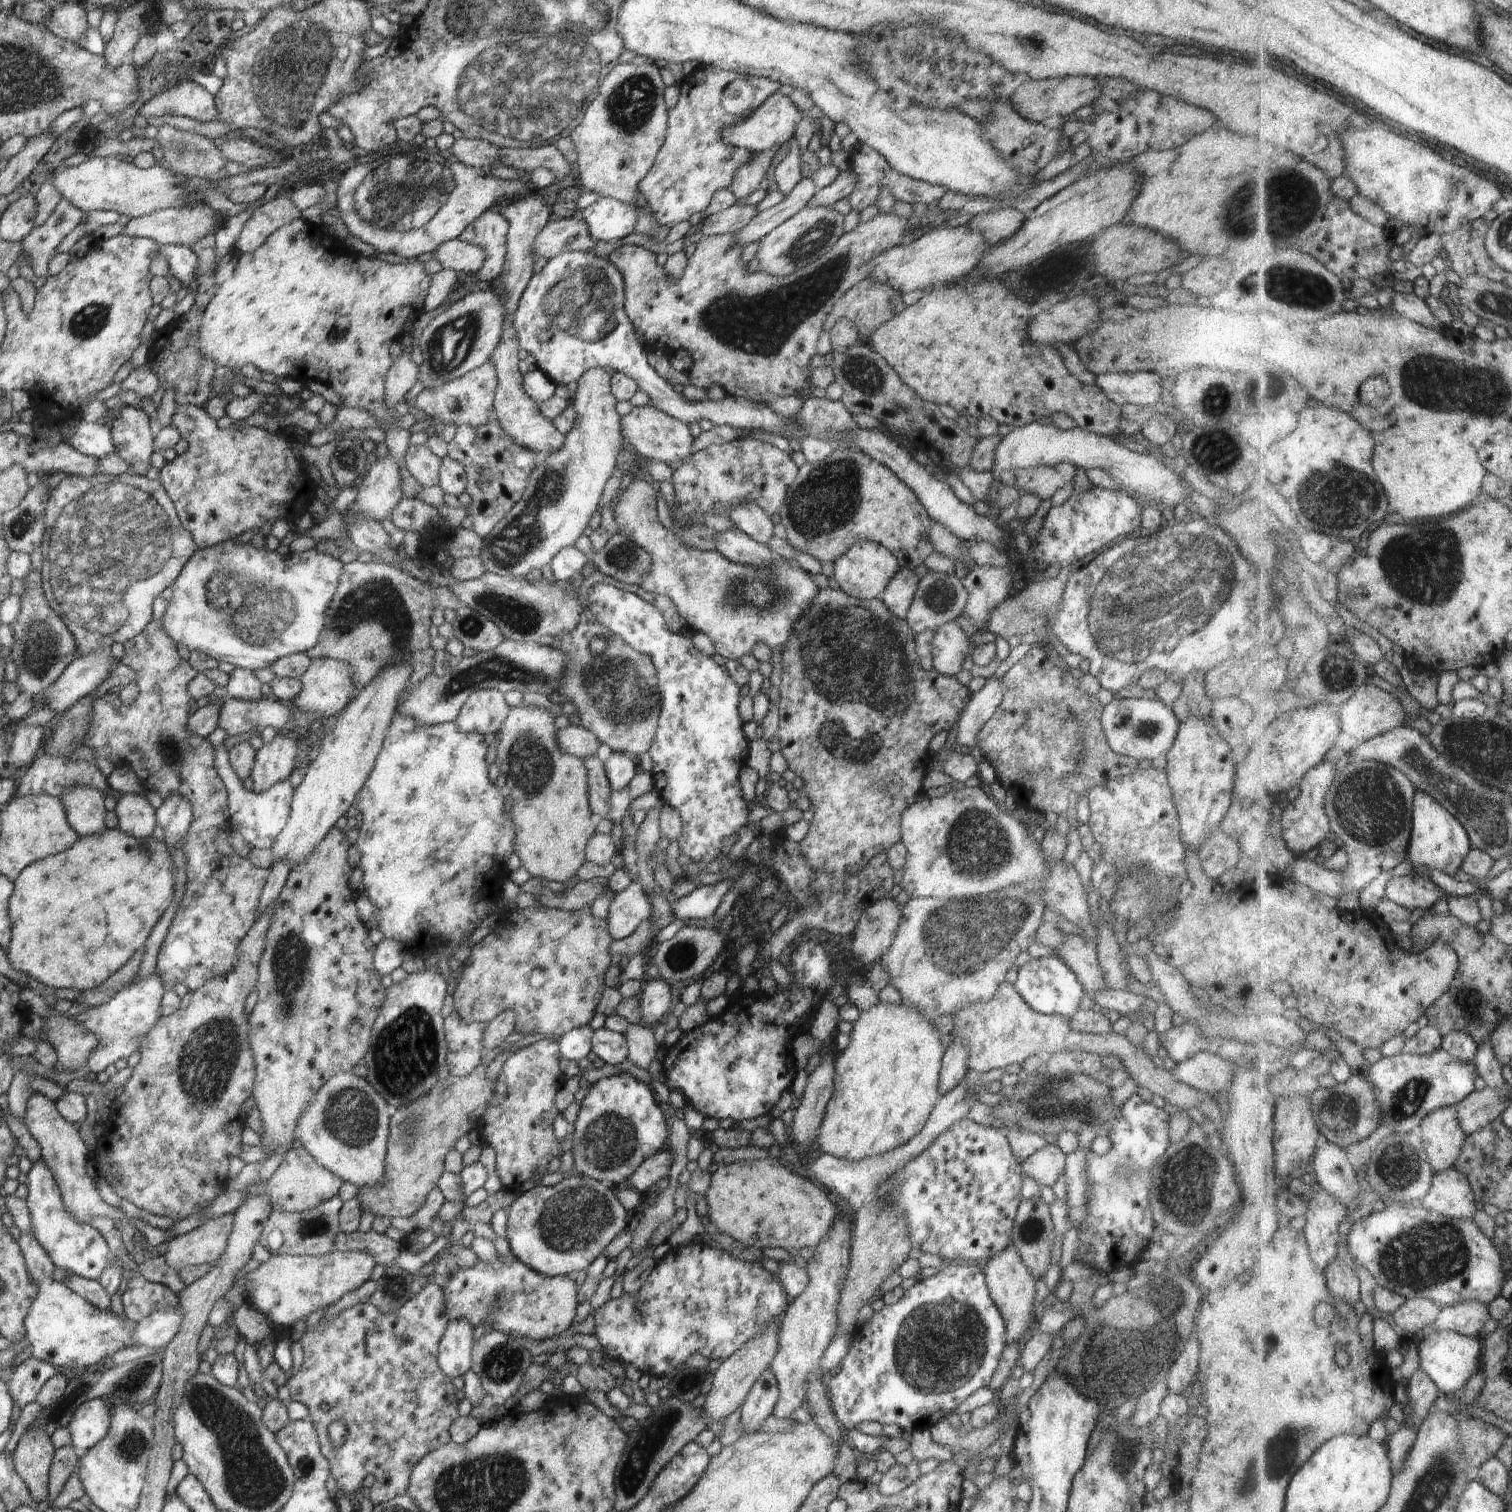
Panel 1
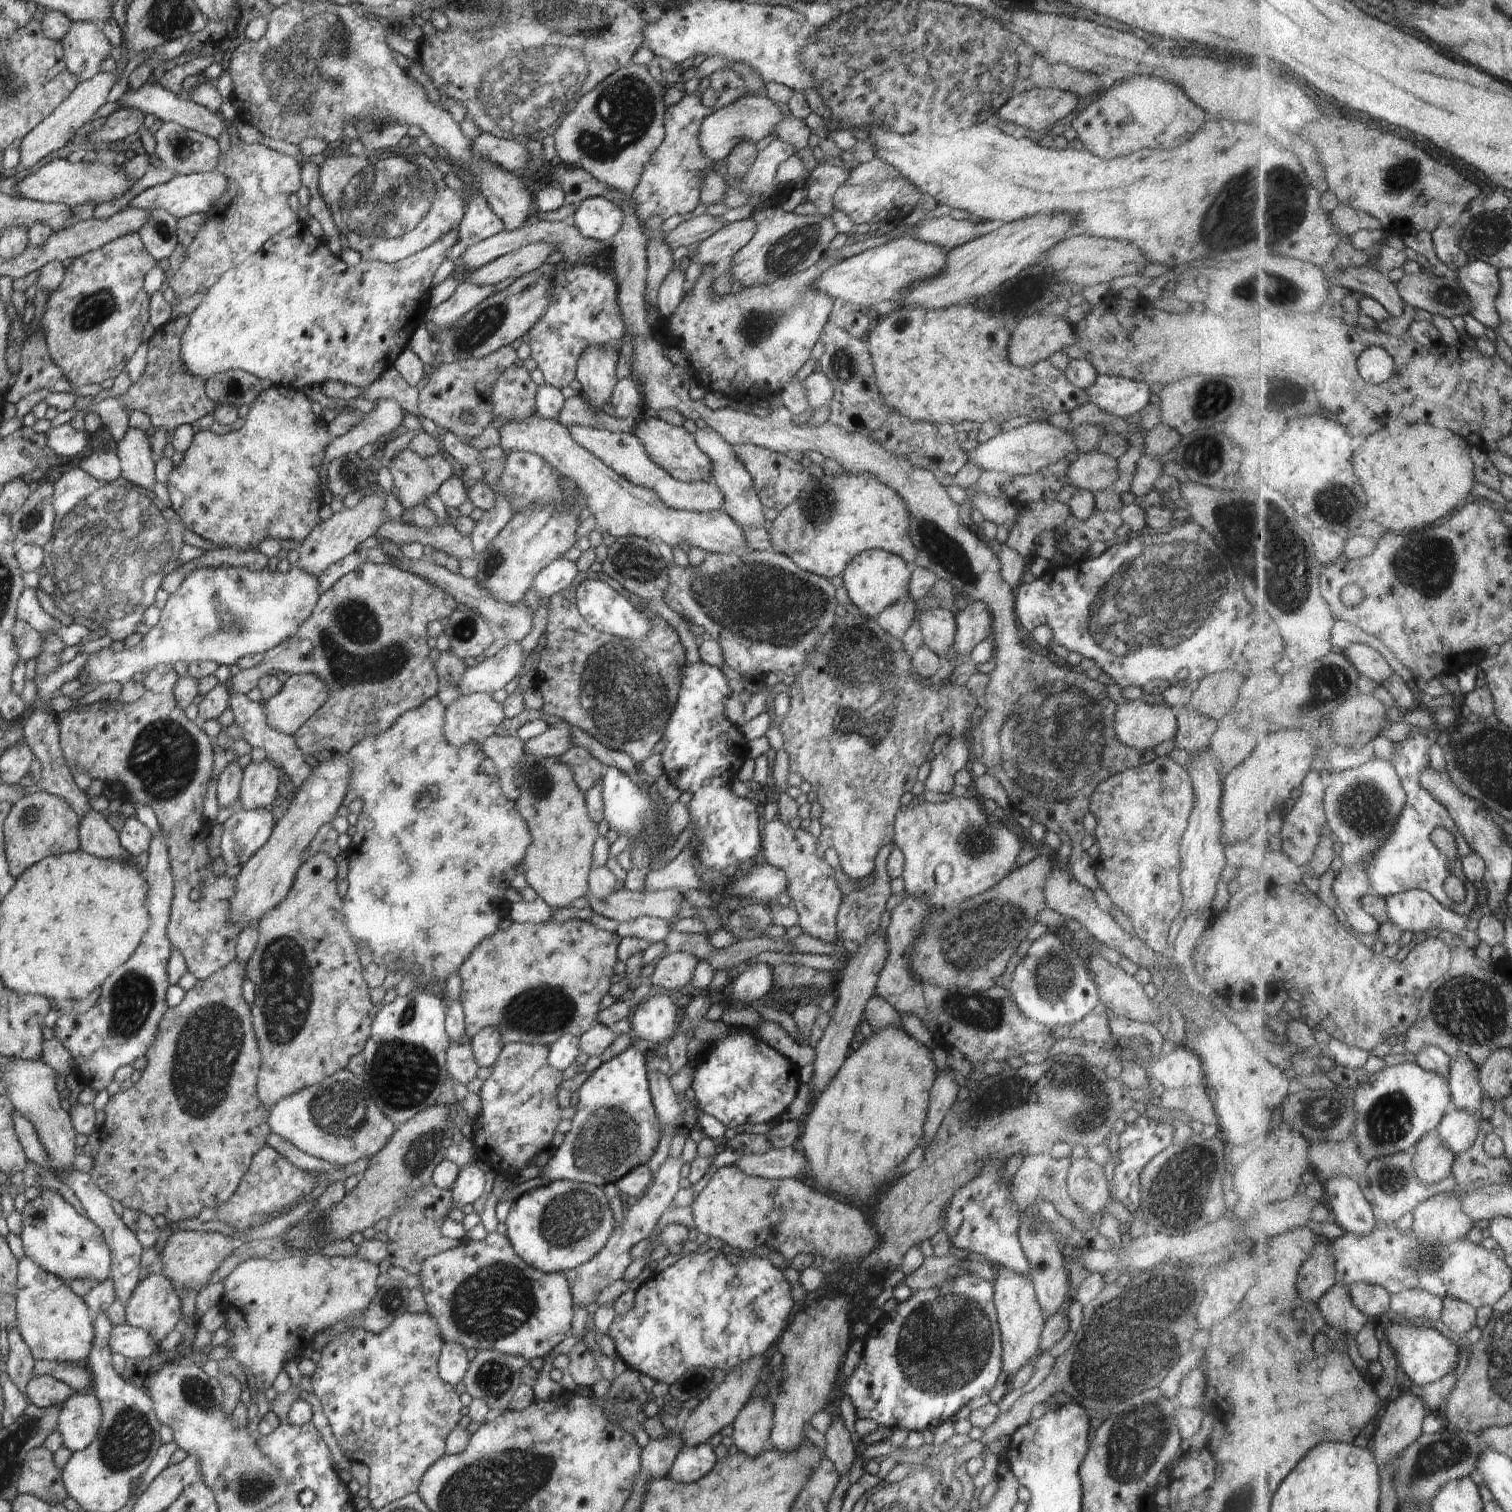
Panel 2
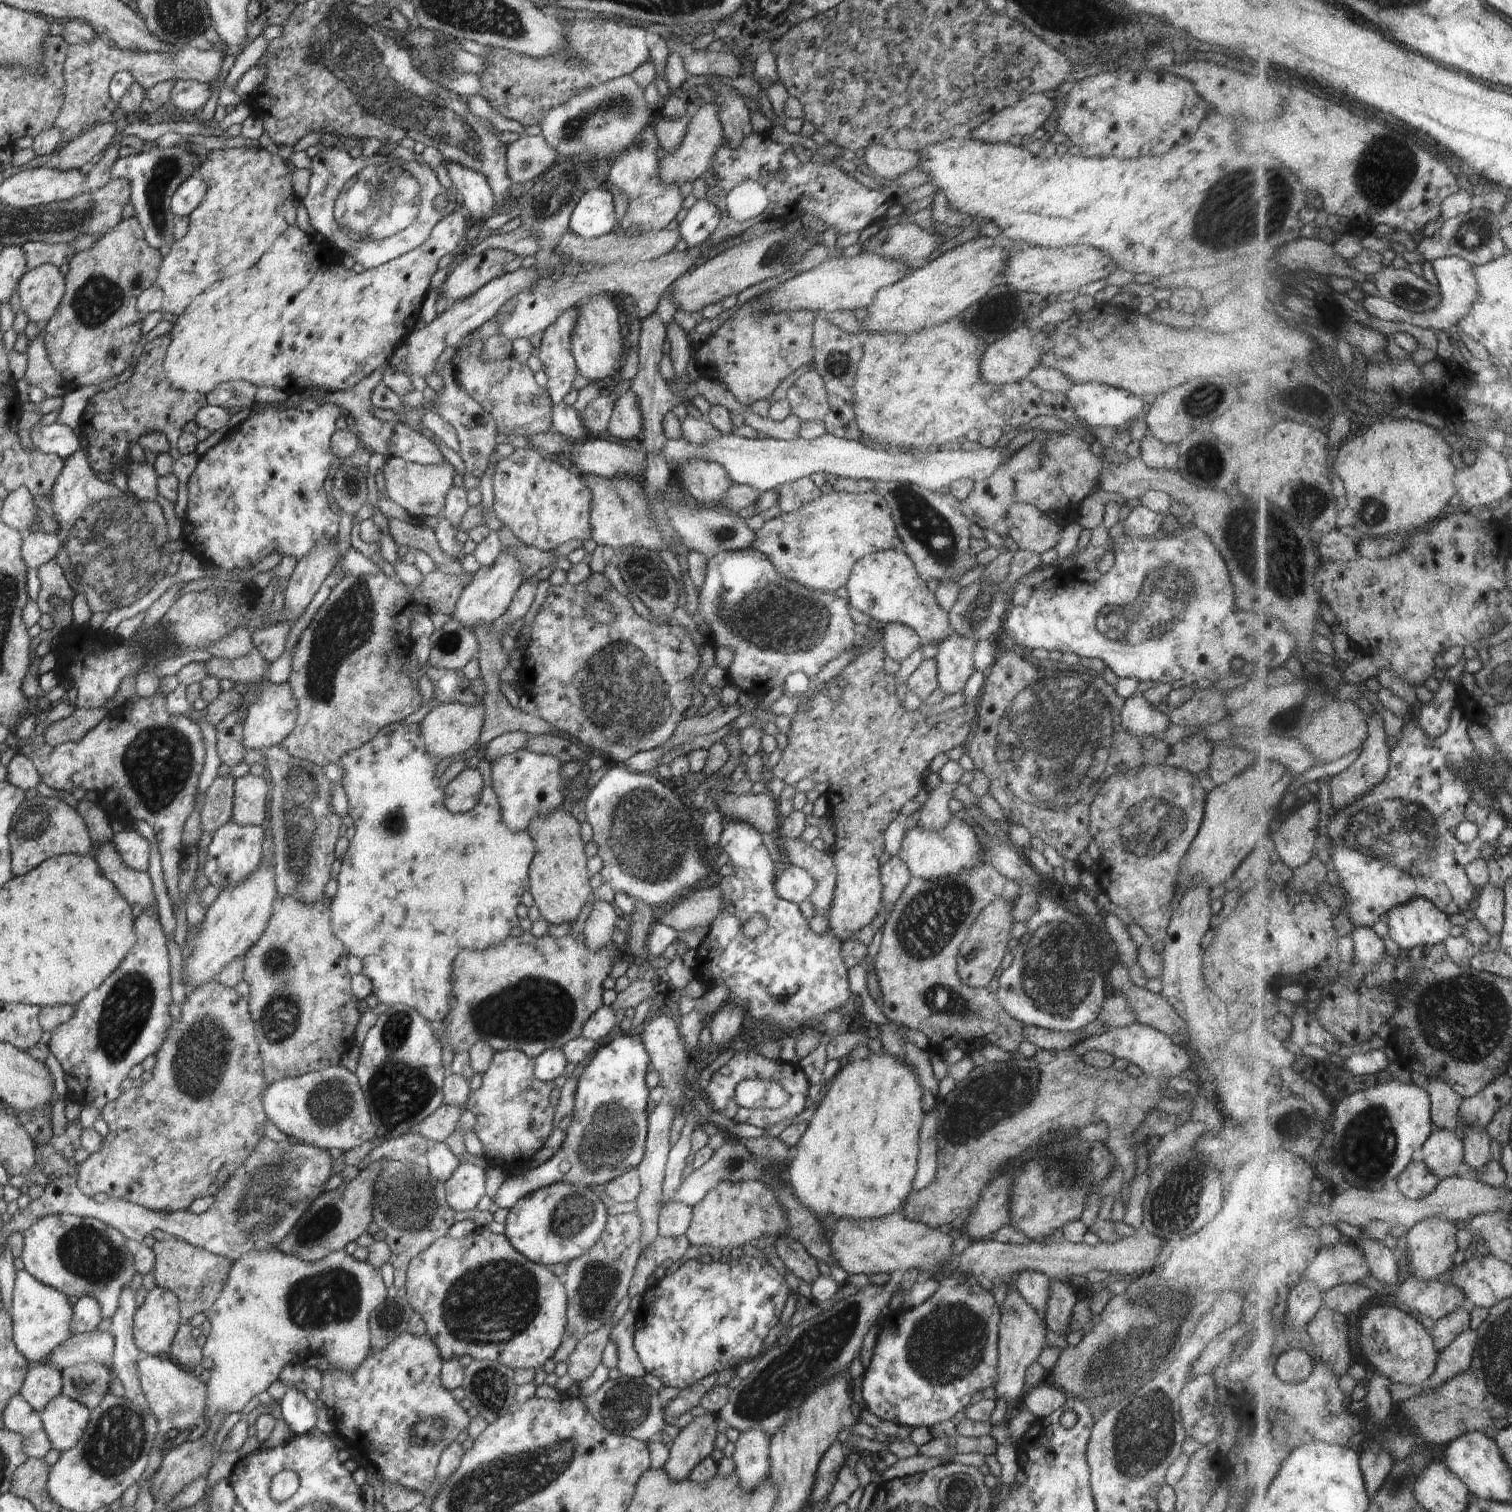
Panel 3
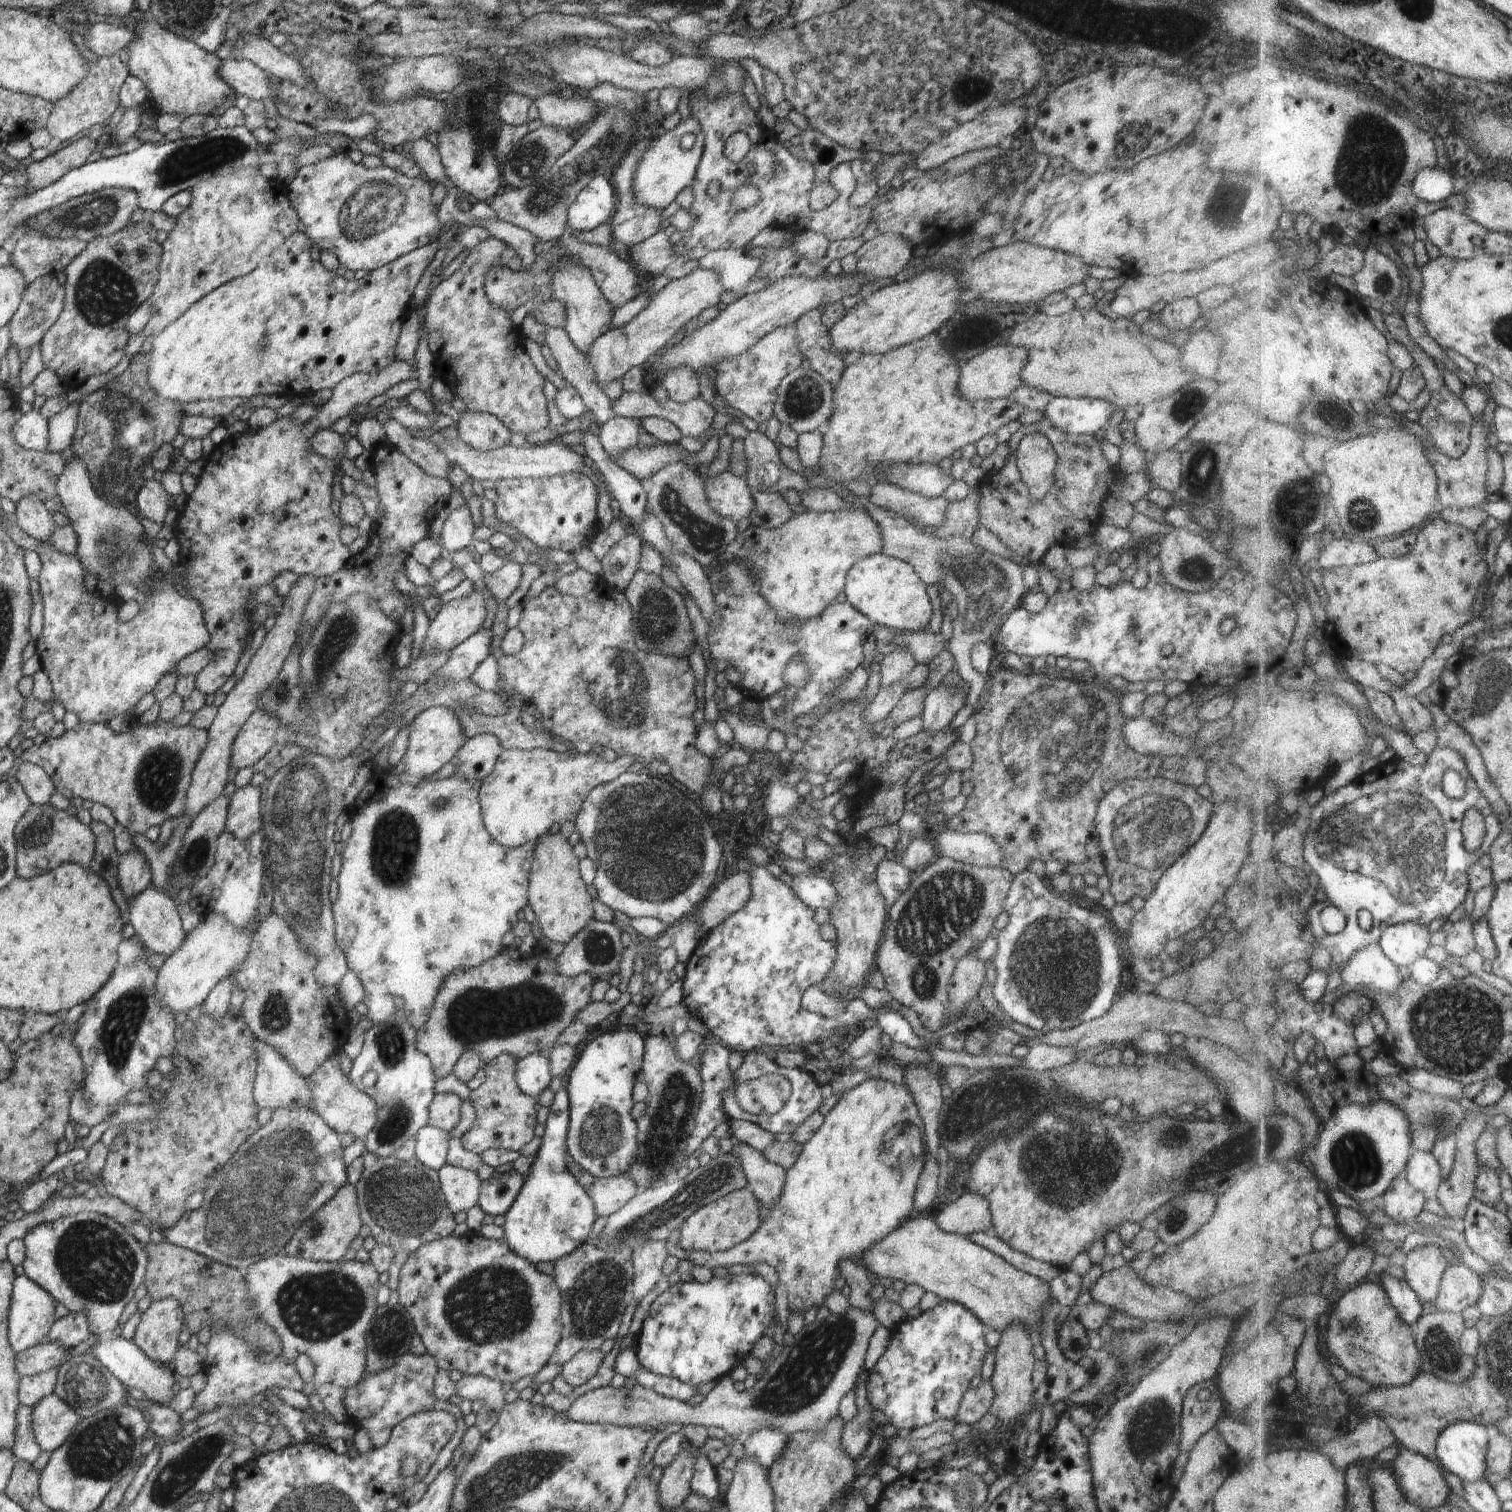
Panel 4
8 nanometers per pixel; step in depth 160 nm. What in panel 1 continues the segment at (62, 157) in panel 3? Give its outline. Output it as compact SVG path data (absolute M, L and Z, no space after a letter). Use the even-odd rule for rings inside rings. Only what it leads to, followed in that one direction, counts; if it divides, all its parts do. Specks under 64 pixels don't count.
M184 78L181 83L164 89L148 100L138 113L146 118L153 116L188 116L200 122L217 120L214 96L202 85Z

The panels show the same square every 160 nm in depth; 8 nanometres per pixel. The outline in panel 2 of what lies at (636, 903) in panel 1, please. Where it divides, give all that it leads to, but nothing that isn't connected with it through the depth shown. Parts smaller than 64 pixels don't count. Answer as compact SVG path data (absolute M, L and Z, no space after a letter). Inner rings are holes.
M688 844L686 849L667 865L650 869L645 878L643 892L651 893L668 887L698 888L700 879L696 869L698 860L693 850L695 844ZM648 915L621 922L615 931L623 939L624 937L638 937L648 939L651 944L660 942L668 936L668 921Z

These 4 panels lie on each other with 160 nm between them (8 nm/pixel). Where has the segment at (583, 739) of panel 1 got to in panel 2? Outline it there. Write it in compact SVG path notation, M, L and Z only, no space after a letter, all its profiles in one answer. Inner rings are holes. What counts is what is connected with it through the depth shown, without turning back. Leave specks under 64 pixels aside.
M554 725L536 737L523 741L524 751L533 755L559 757L574 746L568 725Z

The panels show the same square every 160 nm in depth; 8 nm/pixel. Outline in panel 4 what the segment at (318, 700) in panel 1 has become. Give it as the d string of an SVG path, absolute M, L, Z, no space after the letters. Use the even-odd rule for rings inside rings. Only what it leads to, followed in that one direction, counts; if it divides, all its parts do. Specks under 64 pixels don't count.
M257 707L234 739L230 767L239 770L256 764L276 744L277 732L282 726L280 718Z

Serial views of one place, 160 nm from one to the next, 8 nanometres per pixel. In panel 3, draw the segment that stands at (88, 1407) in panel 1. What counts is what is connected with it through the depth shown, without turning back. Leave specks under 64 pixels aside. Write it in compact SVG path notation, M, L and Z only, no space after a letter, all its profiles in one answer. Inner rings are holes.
M62 1394L50 1400L39 1415L53 1448L62 1452L76 1446L82 1438L91 1410Z

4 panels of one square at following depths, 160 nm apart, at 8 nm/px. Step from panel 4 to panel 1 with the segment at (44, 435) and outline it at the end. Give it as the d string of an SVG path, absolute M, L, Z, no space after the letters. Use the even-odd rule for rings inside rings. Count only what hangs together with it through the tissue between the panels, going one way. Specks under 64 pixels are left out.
M106 420L96 423L81 423L74 430L68 443L83 455L101 459L115 452L111 429Z

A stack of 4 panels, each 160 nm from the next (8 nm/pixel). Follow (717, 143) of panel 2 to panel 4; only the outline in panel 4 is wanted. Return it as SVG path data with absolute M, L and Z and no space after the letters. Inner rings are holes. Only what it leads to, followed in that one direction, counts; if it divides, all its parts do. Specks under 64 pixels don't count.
M689 115L665 134L660 135L653 141L650 150L643 154L642 160L634 175L634 194L639 203L655 209L664 210L676 196L689 186L696 176L702 155L703 142L705 141L700 123L694 115ZM694 134L695 143L690 149L684 149L680 145L682 136Z

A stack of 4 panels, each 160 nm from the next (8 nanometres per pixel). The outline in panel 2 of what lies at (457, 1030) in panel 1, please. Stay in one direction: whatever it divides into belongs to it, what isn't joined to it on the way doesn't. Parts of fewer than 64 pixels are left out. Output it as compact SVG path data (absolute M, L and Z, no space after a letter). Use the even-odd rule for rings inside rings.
M467 1034L462 1035L459 1042L449 1041L445 1050L447 1069L451 1078L467 1085L472 1078L476 1078L479 1066L469 1044L470 1037Z

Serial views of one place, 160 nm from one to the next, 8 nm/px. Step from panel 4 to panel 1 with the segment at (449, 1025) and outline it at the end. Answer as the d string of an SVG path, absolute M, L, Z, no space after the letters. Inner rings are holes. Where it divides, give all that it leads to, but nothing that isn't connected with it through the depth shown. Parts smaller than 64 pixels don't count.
M590 905L580 907L578 910L573 911L553 909L550 907L544 908L540 906L512 910L511 912L503 915L500 925L492 933L489 933L485 938L471 948L467 965L464 972L462 972L462 977L458 980L456 991L452 995L455 1011L462 1017L462 1020L468 1024L487 1023L490 1022L497 1014L500 1014L505 1010L515 1010L515 1032L524 1032L525 1034L539 1032L542 1034L550 1034L550 1038L557 1038L557 1036L562 1036L572 1029L588 1025L595 1015L596 1006L598 1006L602 992L604 992L604 989L606 988L605 974L608 967L611 965L610 961L612 957L610 955L610 951L608 950L608 946L610 946L610 943L613 940L607 929L607 922L604 919L600 919L592 915L592 911L590 911L590 909ZM538 968L541 968L546 975L545 982L539 988L532 987L532 985L530 985L530 974L532 974L534 970L538 970Z

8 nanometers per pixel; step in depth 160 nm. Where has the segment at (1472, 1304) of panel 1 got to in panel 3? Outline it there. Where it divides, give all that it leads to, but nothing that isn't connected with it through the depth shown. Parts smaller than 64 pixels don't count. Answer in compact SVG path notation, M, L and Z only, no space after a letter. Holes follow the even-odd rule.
M1462 1305L1451 1315L1445 1316L1435 1324L1435 1329L1430 1330L1437 1349L1441 1354L1460 1336L1463 1332L1473 1328L1473 1316L1471 1306Z

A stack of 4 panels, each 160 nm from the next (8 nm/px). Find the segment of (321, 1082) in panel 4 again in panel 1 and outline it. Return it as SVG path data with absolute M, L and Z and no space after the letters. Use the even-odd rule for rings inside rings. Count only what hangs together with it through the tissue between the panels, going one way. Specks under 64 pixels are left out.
M353 1072L330 1078L295 1126L295 1138L324 1168L357 1188L373 1187L385 1178L390 1115L387 1102L370 1083Z

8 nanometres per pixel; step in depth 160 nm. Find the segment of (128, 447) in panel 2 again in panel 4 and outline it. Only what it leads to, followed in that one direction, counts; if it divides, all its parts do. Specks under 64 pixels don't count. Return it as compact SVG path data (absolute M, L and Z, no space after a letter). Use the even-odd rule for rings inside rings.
M146 479L138 489L135 501L138 513L142 517L158 522L158 524L164 523L169 509L169 495L160 481Z

